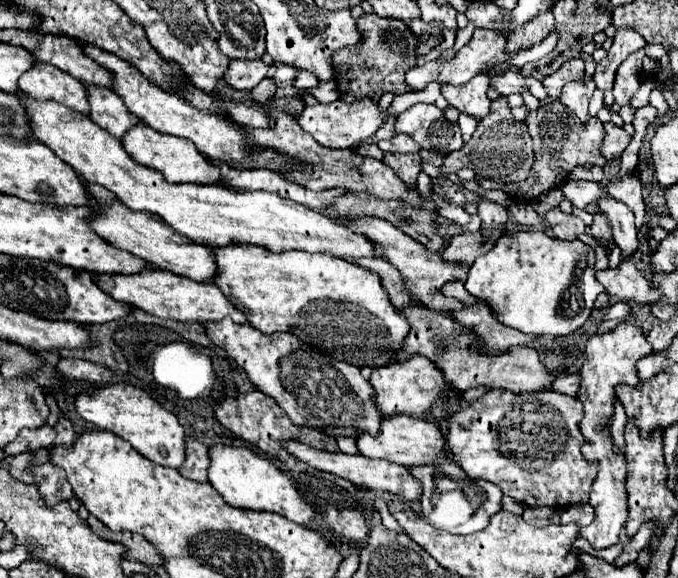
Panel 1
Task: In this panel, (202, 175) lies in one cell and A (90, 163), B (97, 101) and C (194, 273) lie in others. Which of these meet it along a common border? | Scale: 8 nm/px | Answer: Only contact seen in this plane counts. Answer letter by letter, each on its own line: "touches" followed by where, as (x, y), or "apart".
A: touches (159, 171)
B: touches (129, 129)
C: apart

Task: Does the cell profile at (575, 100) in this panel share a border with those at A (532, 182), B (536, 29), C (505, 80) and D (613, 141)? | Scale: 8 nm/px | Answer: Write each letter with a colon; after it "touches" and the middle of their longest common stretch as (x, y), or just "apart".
A: touches (575, 116)
B: apart
C: apart
D: apart

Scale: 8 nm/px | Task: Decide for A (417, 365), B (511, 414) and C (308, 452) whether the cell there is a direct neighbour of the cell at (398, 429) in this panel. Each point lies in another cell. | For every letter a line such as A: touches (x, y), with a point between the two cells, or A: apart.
A: touches (406, 415)
B: touches (447, 447)
C: touches (383, 459)

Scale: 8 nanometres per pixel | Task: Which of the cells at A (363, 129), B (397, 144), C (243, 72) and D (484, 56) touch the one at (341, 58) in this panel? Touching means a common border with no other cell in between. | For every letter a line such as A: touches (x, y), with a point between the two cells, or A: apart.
A: touches (358, 100)
B: apart
C: apart
D: touches (405, 79)

